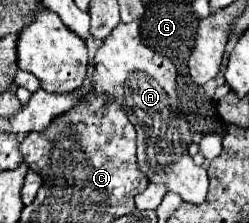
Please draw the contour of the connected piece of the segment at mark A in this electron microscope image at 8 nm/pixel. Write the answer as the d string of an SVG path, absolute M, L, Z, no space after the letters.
M141 18L125 24L119 22L113 32L103 40L95 54L95 62L103 62L103 72L95 72L93 96L109 96L121 100L121 110L137 132L137 162L139 170L153 184L165 184L169 192L175 192L189 204L201 204L207 196L207 170L197 166L189 156L191 132L187 120L179 114L179 98L175 92L177 70L165 54L149 48L141 38Z

